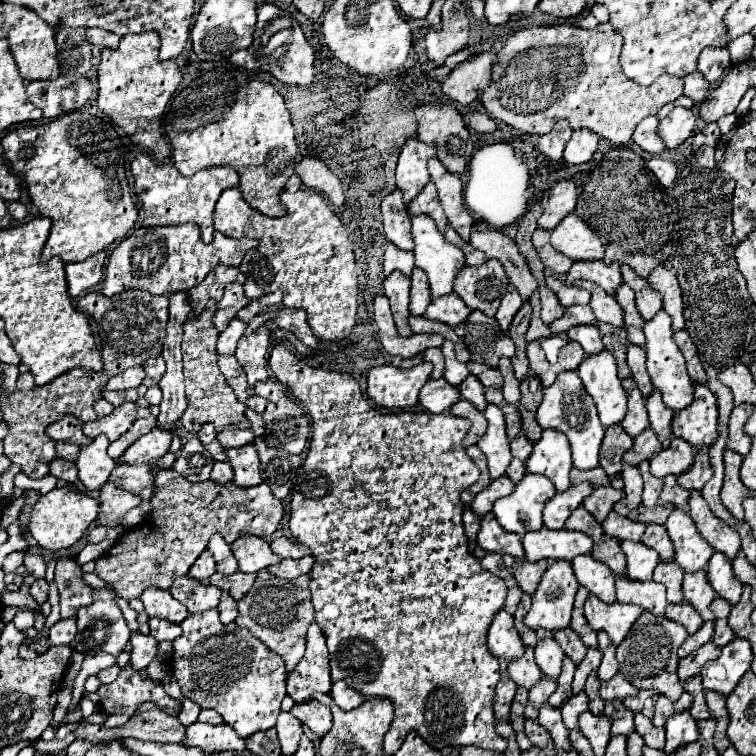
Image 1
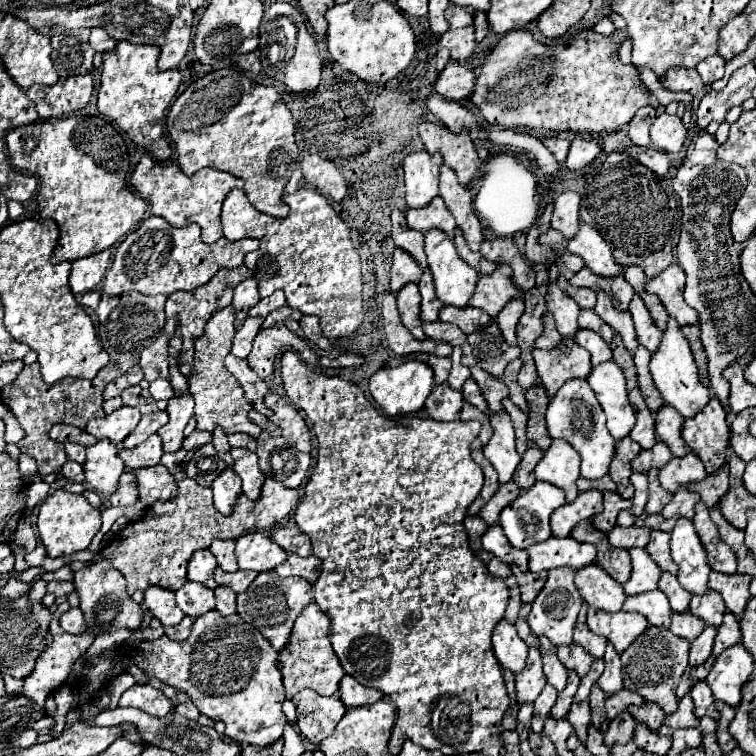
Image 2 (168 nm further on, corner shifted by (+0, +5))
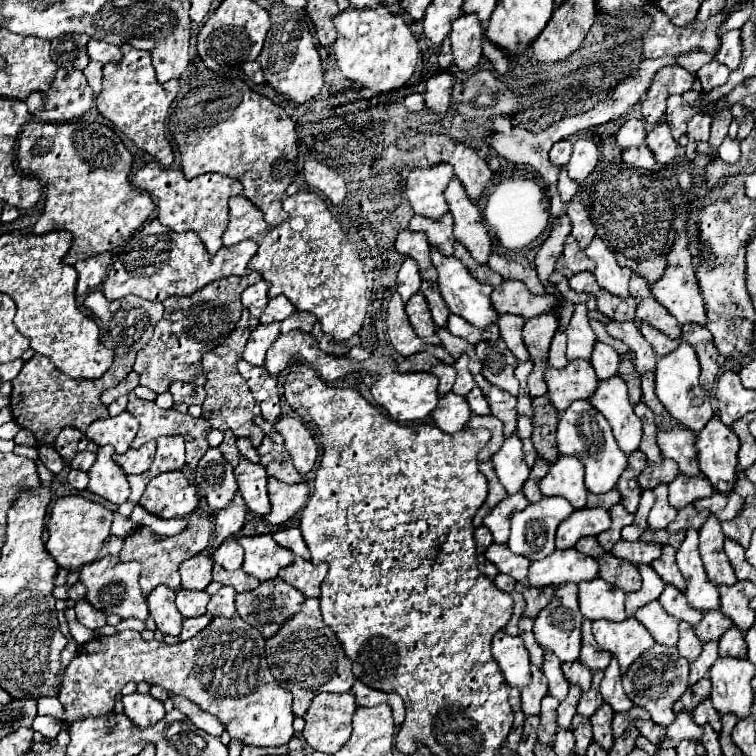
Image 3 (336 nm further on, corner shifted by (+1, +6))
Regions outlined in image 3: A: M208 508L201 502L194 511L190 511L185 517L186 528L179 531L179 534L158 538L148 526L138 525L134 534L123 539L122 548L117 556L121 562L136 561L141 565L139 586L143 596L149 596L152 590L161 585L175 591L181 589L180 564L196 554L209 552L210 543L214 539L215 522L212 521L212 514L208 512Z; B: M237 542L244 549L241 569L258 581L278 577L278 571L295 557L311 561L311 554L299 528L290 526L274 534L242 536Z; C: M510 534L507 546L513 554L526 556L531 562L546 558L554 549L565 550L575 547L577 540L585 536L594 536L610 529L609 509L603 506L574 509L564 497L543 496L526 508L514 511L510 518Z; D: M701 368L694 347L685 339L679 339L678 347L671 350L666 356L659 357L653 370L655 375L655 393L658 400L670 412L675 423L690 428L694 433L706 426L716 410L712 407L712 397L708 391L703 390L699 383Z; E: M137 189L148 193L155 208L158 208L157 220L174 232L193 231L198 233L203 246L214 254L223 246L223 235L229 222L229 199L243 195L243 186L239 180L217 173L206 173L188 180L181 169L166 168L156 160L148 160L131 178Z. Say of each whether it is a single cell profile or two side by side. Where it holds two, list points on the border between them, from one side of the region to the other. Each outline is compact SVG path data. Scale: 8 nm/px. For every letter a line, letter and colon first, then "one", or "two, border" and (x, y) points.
A: one
B: two, border (272, 535), (273, 539), (289, 549), (295, 556)
C: two, border (575, 509), (555, 529), (554, 544), (556, 548)
D: one
E: one

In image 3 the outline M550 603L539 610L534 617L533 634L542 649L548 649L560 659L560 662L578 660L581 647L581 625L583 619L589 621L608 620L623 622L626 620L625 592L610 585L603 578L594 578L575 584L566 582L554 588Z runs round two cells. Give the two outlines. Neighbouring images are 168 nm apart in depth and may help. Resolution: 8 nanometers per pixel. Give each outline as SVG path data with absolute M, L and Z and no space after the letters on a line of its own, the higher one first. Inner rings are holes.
M594 578L579 582L579 608L583 619L589 621L608 620L623 622L626 620L625 592L610 585L603 578Z
M566 582L554 588L550 603L539 610L534 617L533 634L542 649L548 649L560 659L560 662L578 660L581 647L581 625L583 621L579 608L579 590L575 582Z

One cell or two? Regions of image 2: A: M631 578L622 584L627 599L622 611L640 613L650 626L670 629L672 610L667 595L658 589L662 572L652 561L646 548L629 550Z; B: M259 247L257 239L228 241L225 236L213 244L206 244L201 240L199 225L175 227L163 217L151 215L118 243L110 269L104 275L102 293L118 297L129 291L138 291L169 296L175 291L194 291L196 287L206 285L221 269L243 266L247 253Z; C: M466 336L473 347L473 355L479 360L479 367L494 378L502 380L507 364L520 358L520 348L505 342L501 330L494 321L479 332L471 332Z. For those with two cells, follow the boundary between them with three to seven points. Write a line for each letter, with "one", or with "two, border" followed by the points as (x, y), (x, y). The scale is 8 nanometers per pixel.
A: two, border (657, 589), (654, 588), (628, 596)
B: one
C: one

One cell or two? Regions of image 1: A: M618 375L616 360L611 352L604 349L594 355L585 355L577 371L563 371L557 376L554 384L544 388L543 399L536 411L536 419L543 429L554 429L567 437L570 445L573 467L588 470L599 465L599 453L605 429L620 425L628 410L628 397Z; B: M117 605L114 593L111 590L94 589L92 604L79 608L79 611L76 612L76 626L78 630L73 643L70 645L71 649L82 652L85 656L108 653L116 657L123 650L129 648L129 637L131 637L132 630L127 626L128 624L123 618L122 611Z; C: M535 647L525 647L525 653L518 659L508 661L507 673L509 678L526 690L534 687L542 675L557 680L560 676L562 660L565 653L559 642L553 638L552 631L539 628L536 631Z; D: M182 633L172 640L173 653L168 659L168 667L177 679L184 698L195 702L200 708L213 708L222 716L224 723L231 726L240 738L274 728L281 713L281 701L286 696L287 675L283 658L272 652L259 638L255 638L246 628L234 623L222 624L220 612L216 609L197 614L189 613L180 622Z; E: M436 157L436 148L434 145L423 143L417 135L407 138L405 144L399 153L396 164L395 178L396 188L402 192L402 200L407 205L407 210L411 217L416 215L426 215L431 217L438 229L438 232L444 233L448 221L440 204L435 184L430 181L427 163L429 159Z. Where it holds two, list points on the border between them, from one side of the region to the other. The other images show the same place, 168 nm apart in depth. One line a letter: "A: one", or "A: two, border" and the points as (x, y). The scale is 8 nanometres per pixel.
A: two, border (576, 371), (584, 389), (594, 402), (600, 424), (604, 429)
B: one
C: two, border (534, 647), (534, 661), (542, 674)
D: one
E: two, border (429, 181), (418, 191), (413, 199), (405, 204)

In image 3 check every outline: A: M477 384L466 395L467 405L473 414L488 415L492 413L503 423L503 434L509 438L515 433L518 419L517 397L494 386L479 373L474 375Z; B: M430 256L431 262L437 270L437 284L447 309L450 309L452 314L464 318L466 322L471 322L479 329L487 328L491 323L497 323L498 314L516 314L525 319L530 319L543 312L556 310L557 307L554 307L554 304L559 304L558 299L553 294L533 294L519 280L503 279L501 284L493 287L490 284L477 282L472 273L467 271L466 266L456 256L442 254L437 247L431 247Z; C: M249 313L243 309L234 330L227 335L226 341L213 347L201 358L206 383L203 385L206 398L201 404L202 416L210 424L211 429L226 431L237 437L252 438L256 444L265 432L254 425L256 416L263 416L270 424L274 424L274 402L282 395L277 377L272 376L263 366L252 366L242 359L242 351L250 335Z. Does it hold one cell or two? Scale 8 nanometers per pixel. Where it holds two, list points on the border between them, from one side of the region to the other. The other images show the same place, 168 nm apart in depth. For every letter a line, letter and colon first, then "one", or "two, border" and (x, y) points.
A: two, border (476, 385), (483, 393), (491, 412)
B: two, border (493, 287), (489, 293), (489, 299), (493, 310), (497, 314)
C: two, border (241, 359), (236, 363), (237, 372), (247, 384), (249, 391), (260, 408), (261, 415)

